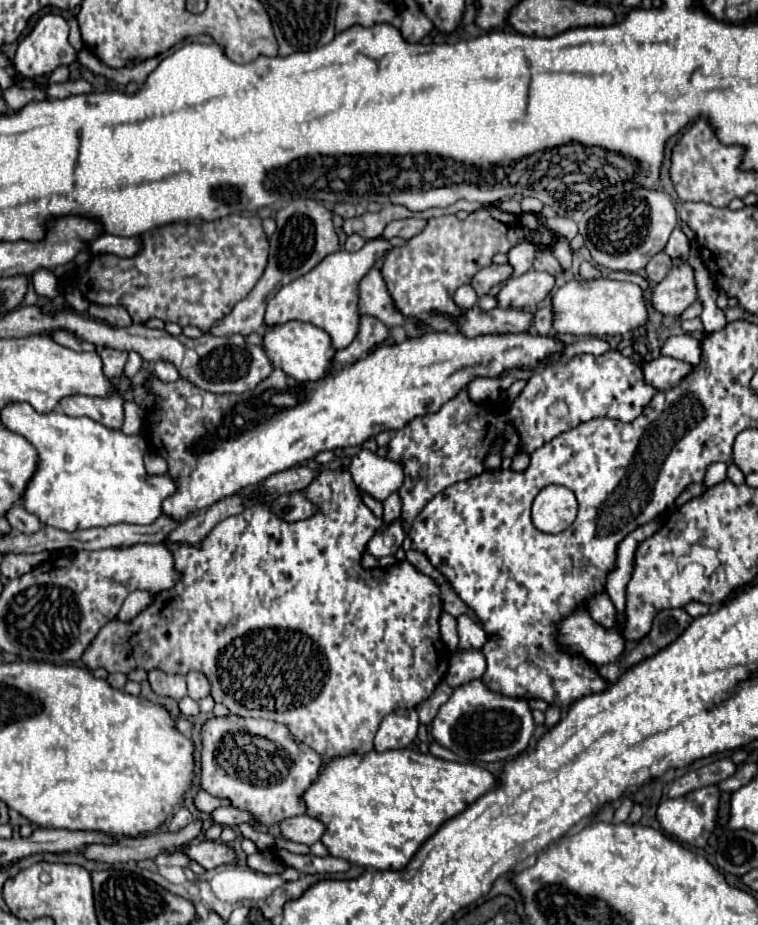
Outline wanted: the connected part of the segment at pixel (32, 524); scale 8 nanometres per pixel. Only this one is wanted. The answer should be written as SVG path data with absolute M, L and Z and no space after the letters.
M14 504L14 508L10 508L10 512L6 512L6 520L10 522L12 530L24 532L24 534L34 534L42 528L42 522L34 514L26 512L20 504Z

